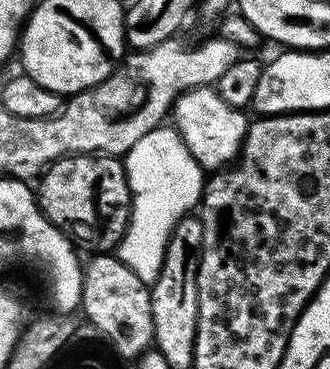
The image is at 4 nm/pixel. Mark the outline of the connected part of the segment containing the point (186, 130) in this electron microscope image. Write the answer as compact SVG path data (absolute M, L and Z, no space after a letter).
M202 85L199 89L188 89L179 93L172 106L172 121L182 142L206 171L217 171L229 166L237 158L248 128L248 117L241 108L224 103L217 88Z

